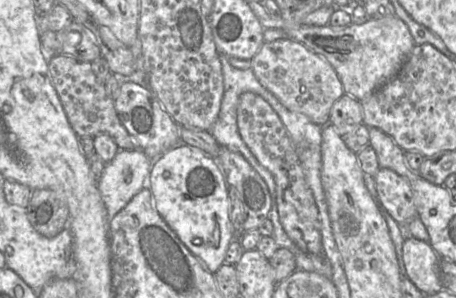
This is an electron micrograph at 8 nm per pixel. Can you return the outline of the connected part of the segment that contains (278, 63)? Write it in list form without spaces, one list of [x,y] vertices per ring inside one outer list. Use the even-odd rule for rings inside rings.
[[[289,38],[264,42],[251,59],[251,69],[258,82],[290,111],[306,115],[313,123],[329,123],[332,105],[345,94],[331,64],[304,44]]]

